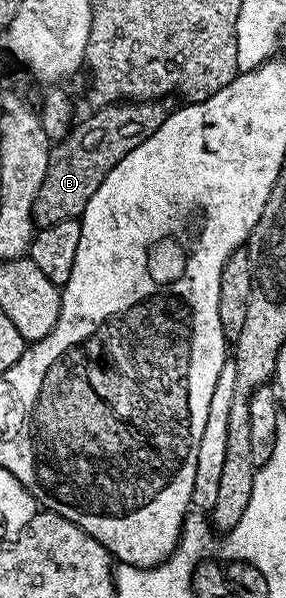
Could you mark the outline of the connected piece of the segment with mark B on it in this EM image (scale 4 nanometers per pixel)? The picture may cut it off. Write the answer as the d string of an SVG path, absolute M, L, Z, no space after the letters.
M163 100L121 101L114 105L97 108L96 114L86 118L81 125L73 124L70 132L59 146L59 149L61 148L60 154L57 157L55 154L49 160L46 167L46 177L42 179L42 185L38 187L38 195L34 199L34 215L32 216L37 226L45 229L54 223L83 217L86 203L90 203L90 199L94 199L94 191L98 191L98 187L102 187L102 179L106 179L110 170L123 157L130 155L130 151L134 151L134 147L138 147L143 141L150 139L150 135L154 135L154 131L158 131L158 127L162 127L162 123L168 118L170 112L169 106L164 105L167 104Z

